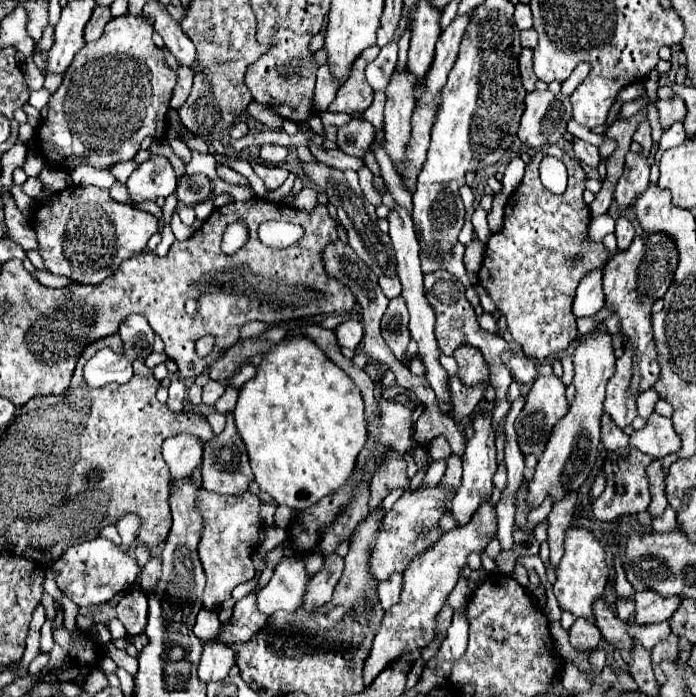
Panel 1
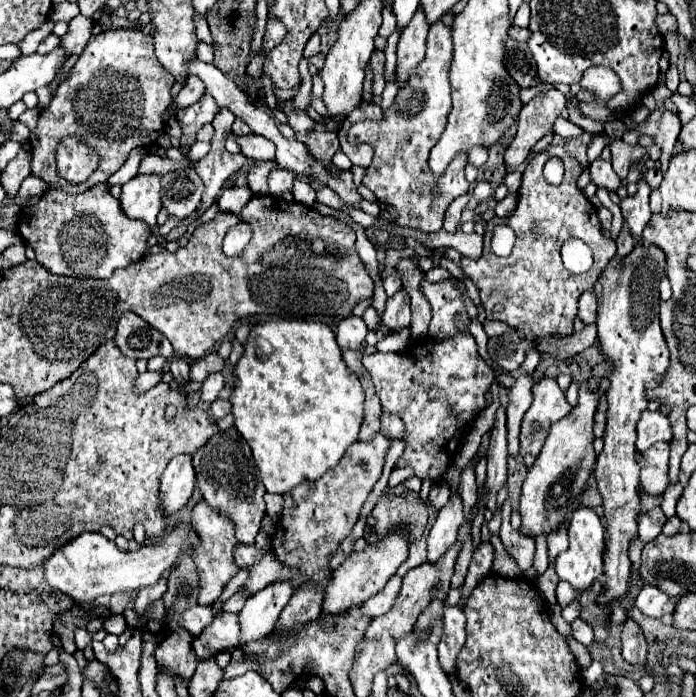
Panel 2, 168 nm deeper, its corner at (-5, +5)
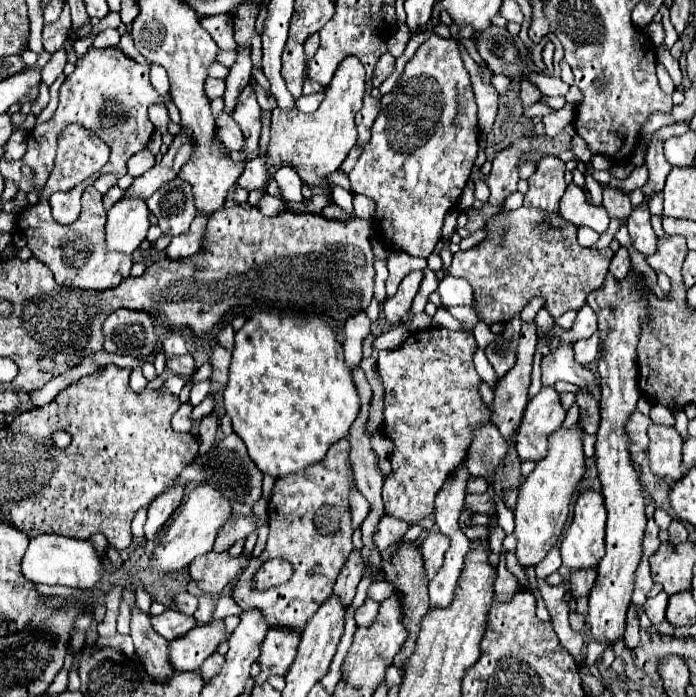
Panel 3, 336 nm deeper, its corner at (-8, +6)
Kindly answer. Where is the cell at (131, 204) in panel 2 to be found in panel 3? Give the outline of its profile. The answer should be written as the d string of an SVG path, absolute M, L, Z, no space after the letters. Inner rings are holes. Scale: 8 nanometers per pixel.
M124 197L108 211L108 249L134 253L150 229L150 209L140 197Z

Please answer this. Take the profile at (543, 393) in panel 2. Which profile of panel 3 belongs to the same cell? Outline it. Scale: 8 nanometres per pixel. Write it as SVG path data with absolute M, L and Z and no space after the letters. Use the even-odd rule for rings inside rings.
M542 387L526 405L522 425L516 433L516 451L522 461L540 461L546 457L548 435L556 431L566 417L560 395L554 387Z

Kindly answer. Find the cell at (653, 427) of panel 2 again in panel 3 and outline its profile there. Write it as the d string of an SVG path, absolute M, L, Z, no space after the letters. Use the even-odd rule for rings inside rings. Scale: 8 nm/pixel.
M634 413L626 425L626 431L632 439L630 443L630 453L640 453L640 451L646 451L648 445L650 445L650 439L648 439L648 427L652 425L652 419L648 415L642 415L642 413Z

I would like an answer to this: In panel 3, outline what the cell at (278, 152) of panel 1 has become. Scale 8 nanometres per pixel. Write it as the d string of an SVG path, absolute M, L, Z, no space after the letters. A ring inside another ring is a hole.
M222 113L216 119L216 133L222 139L224 147L228 151L242 151L244 149L244 137L242 131L238 129L238 125L232 121L232 117L226 117L226 113Z

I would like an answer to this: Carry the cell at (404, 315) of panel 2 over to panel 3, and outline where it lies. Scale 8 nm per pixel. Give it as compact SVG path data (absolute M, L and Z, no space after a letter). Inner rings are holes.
M412 271L404 277L404 281L400 283L398 291L394 297L388 297L382 305L384 309L384 315L386 315L386 321L392 323L392 325L398 325L402 321L402 317L410 311L410 305L412 305L412 299L414 295L418 293L418 287L420 287L420 281L422 281L422 271Z

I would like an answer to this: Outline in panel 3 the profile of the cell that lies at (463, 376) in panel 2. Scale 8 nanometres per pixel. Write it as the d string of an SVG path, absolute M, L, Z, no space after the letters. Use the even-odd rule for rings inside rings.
M430 327L424 331L414 331L410 337L392 351L380 351L378 373L384 383L384 435L396 445L390 457L392 475L386 477L382 487L382 497L386 513L408 521L410 525L422 521L434 511L434 497L450 473L464 461L474 431L490 423L490 409L482 403L478 387L482 383L474 369L472 355L476 351L476 341L470 331L450 331L444 327Z

